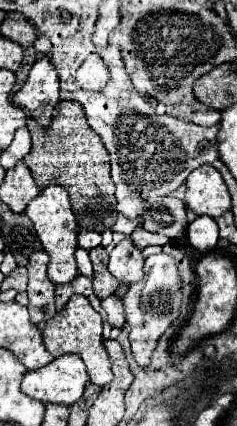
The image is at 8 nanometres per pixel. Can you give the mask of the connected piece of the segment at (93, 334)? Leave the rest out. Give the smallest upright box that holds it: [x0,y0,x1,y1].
[43,296,111,386]

